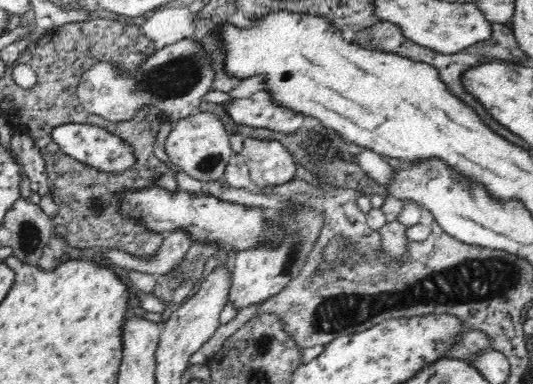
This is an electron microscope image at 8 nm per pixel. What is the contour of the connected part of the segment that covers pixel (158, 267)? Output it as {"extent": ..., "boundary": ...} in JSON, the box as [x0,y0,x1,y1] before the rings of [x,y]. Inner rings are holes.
{"extent":[97,230,191,276],"boundary":[[[177,230],[173,234],[168,234],[165,238],[163,238],[161,246],[158,248],[158,251],[154,255],[149,255],[147,257],[139,257],[137,255],[131,255],[126,253],[123,250],[107,250],[107,249],[99,249],[97,254],[101,255],[103,260],[107,260],[110,265],[118,266],[121,268],[126,268],[127,270],[135,270],[140,273],[142,276],[144,275],[159,275],[165,276],[165,274],[169,274],[169,272],[173,272],[175,268],[177,268],[177,264],[181,264],[181,260],[187,256],[187,251],[191,246],[190,236],[183,232],[182,230]]]}

